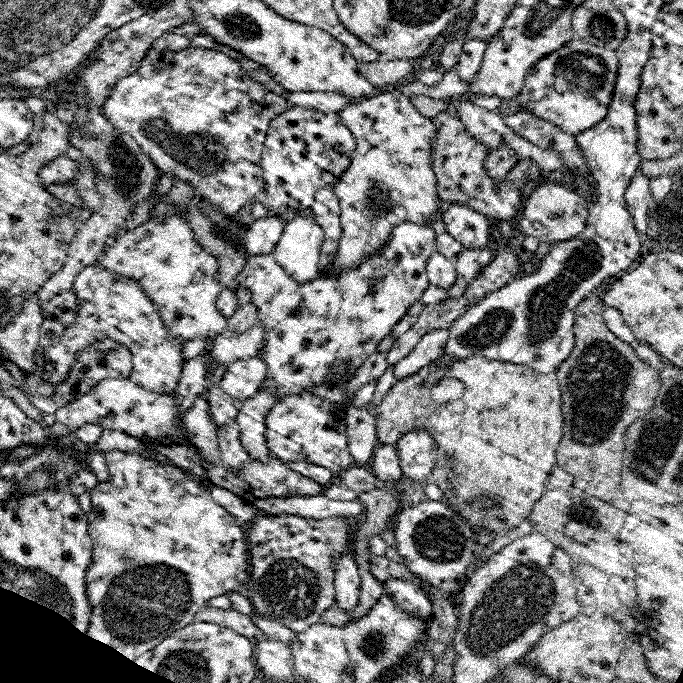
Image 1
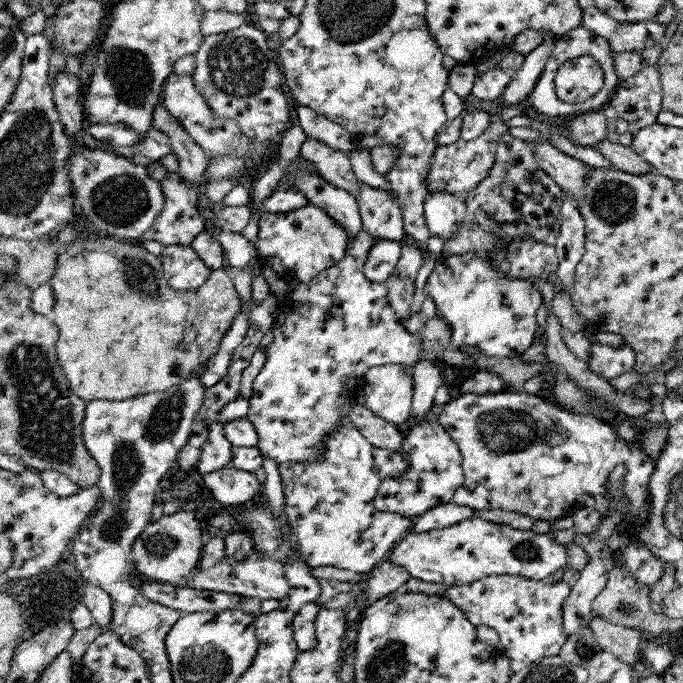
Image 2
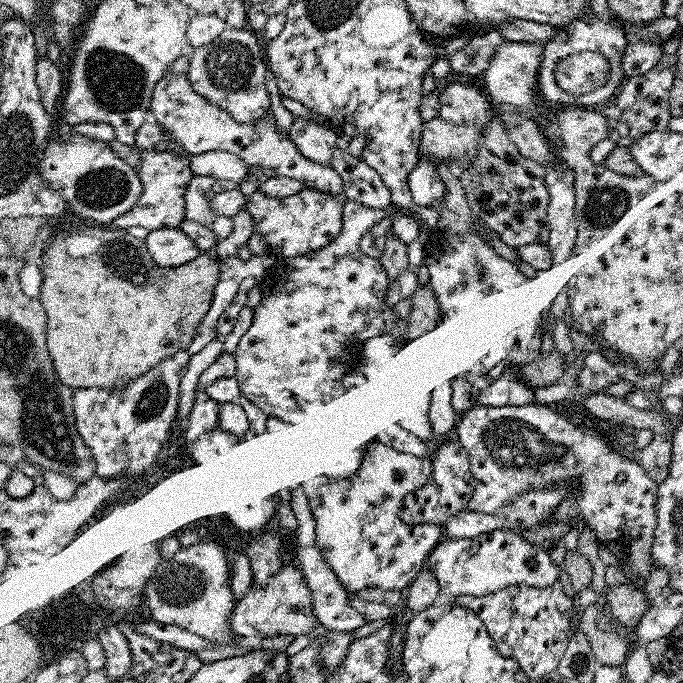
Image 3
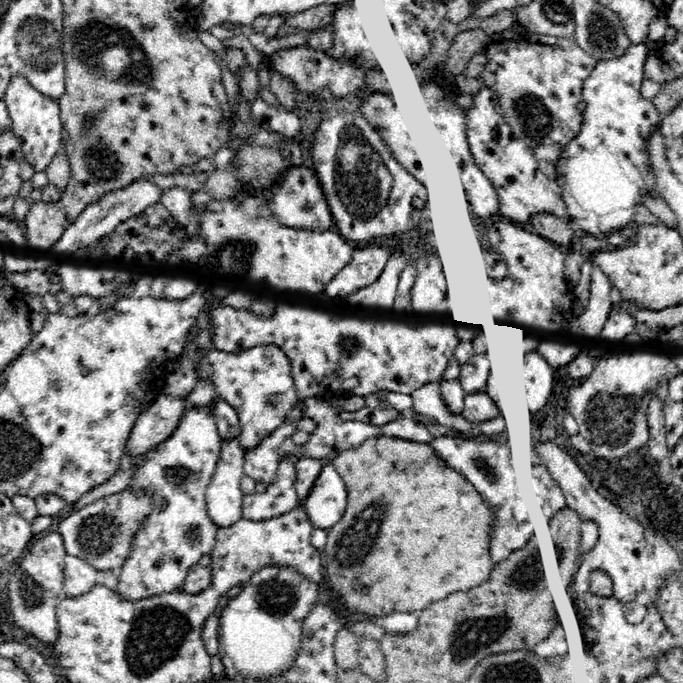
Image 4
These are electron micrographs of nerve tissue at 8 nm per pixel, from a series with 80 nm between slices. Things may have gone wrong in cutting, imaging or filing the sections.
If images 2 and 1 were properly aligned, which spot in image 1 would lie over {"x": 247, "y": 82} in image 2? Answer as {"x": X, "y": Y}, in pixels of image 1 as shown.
{"x": 285, "y": 574}

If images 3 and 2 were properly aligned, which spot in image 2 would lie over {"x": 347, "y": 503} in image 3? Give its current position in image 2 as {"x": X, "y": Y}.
{"x": 319, "y": 490}

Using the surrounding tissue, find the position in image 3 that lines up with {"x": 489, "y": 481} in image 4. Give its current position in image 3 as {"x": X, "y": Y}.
{"x": 137, "y": 407}

